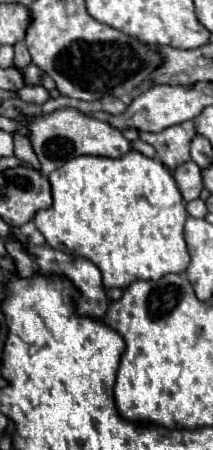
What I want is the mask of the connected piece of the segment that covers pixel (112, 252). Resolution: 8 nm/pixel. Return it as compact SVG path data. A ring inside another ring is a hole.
M132 150L130 154L122 156L122 158L102 158L102 156L76 156L72 160L68 160L64 166L60 166L58 170L54 170L50 174L50 186L52 186L52 206L46 208L46 210L40 210L36 216L34 216L34 222L36 222L36 228L44 234L46 242L50 248L54 250L60 250L60 252L66 252L66 254L72 254L72 256L82 256L82 258L88 258L92 260L98 270L102 272L102 284L104 288L126 288L128 284L132 284L134 280L160 280L164 274L180 274L186 270L188 262L190 262L190 254L186 250L186 242L184 242L184 222L188 218L188 212L186 212L186 204L184 204L184 198L170 174L170 170L154 160L154 158L148 158L136 150Z

